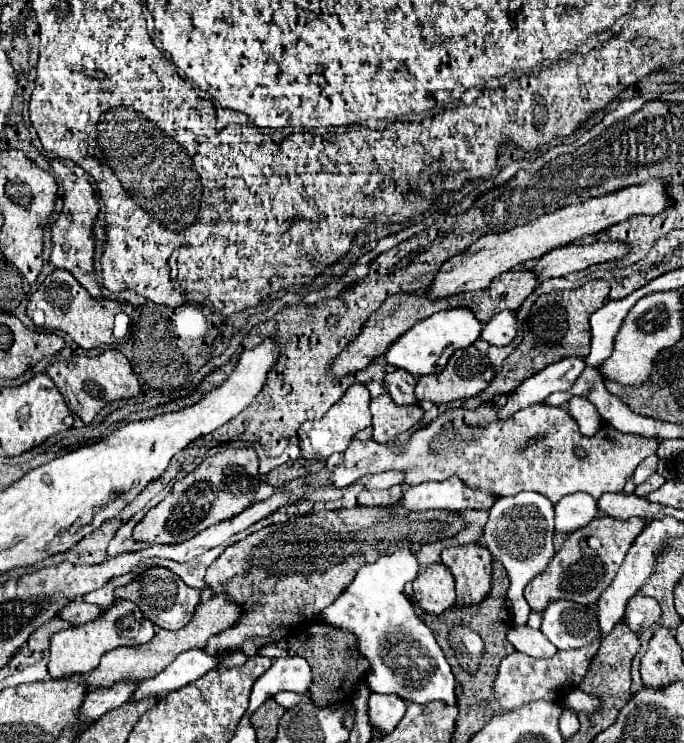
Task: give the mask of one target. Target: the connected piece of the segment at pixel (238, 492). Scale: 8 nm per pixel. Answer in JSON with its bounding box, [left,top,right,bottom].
[134,445,262,543]

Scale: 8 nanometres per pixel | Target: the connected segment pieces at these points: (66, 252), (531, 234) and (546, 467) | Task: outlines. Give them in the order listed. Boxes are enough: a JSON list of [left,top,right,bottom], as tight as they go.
[[50,159,100,295],[426,181,668,299],[328,401,660,503]]

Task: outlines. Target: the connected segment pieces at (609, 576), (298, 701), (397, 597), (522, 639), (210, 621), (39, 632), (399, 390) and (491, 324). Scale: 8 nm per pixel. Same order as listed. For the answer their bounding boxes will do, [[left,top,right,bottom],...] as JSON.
[[524,515,646,613],[274,693,316,709],[322,547,456,705],[508,625,556,657],[80,595,240,689],[28,617,72,651],[384,369,418,405],[480,311,516,345]]

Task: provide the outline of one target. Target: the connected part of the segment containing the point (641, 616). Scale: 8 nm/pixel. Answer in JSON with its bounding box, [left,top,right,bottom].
[626,595,662,633]

